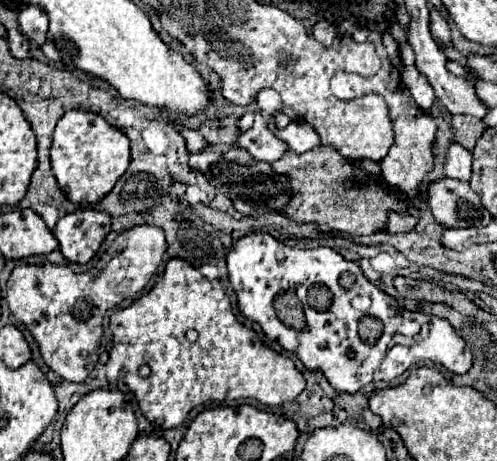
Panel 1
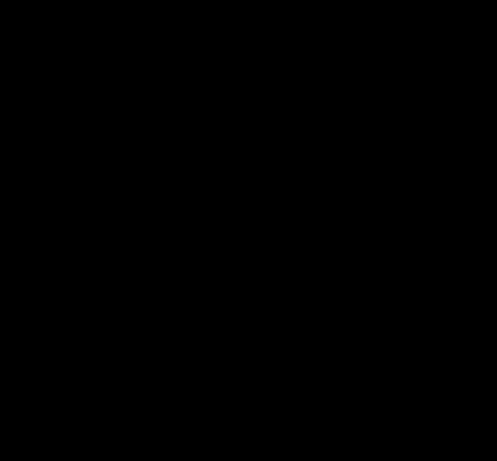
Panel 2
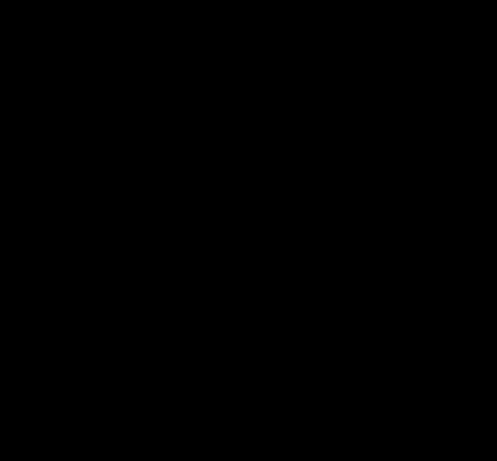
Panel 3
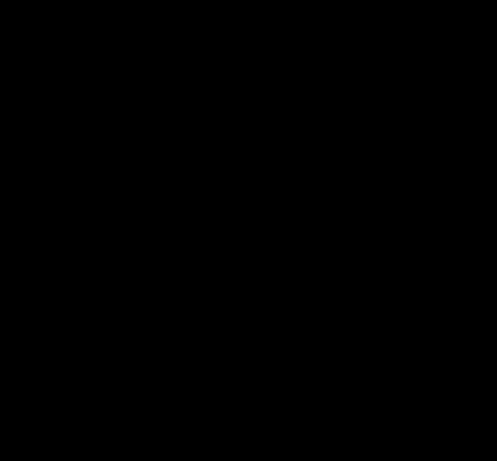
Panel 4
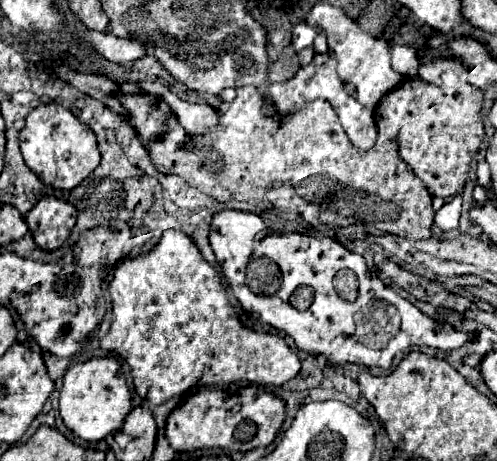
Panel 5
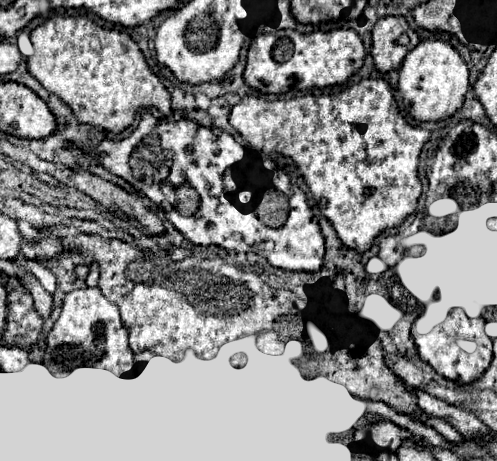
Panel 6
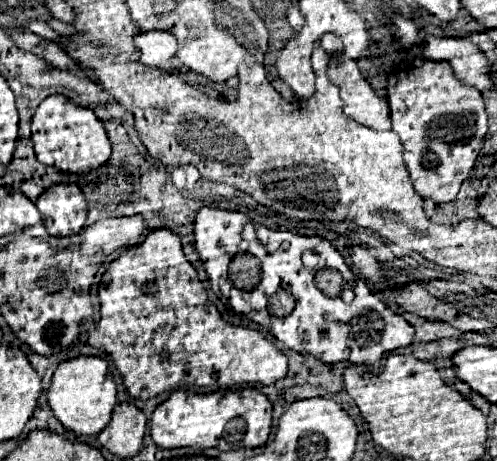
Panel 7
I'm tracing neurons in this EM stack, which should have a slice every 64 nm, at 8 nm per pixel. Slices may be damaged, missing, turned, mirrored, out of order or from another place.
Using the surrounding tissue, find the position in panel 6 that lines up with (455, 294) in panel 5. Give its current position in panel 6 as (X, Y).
(75, 189)

